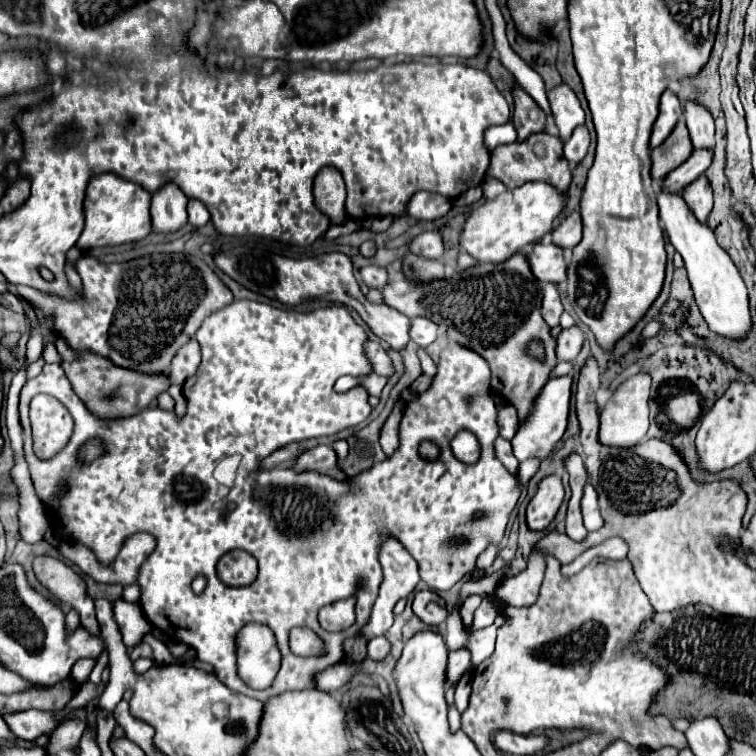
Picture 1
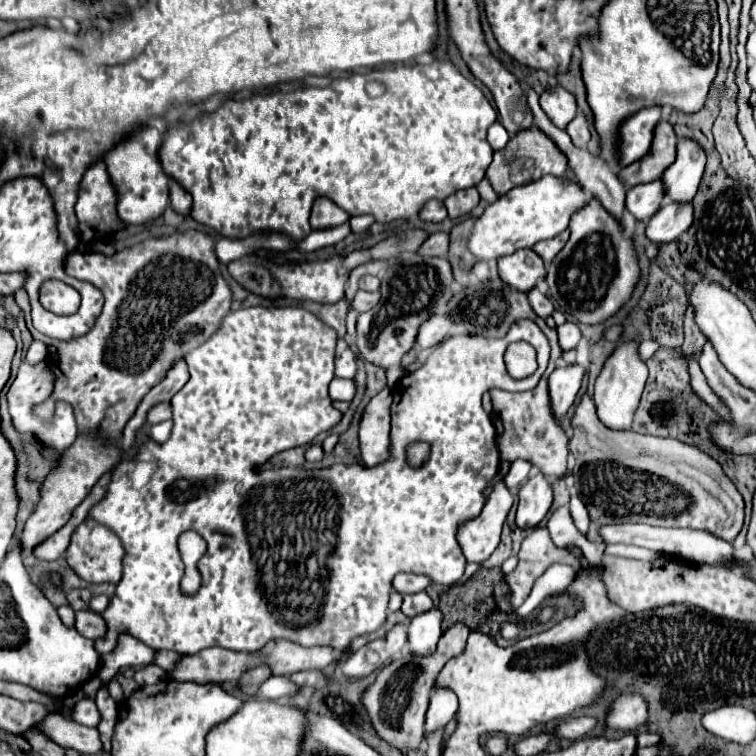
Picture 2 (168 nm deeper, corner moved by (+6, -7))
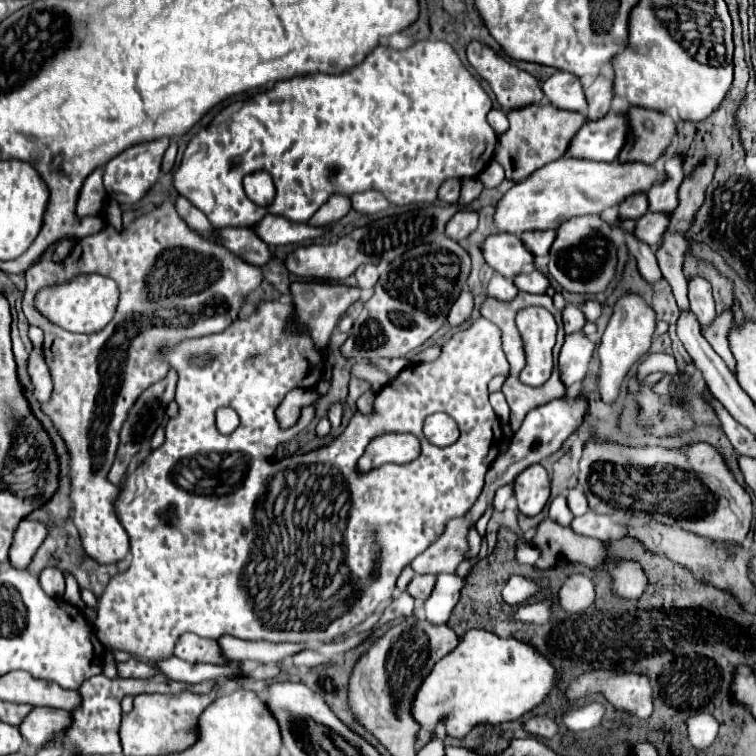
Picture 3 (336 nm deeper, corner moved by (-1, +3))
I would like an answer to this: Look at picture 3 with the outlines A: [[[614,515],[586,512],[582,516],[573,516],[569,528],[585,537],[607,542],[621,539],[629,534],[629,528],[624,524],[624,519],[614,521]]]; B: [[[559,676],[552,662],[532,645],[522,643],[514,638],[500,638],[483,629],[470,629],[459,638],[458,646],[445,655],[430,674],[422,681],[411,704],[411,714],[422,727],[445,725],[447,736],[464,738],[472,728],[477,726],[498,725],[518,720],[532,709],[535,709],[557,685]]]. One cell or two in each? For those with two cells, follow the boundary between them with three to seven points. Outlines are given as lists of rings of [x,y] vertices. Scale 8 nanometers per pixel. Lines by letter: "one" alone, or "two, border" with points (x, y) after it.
A: one
B: one

